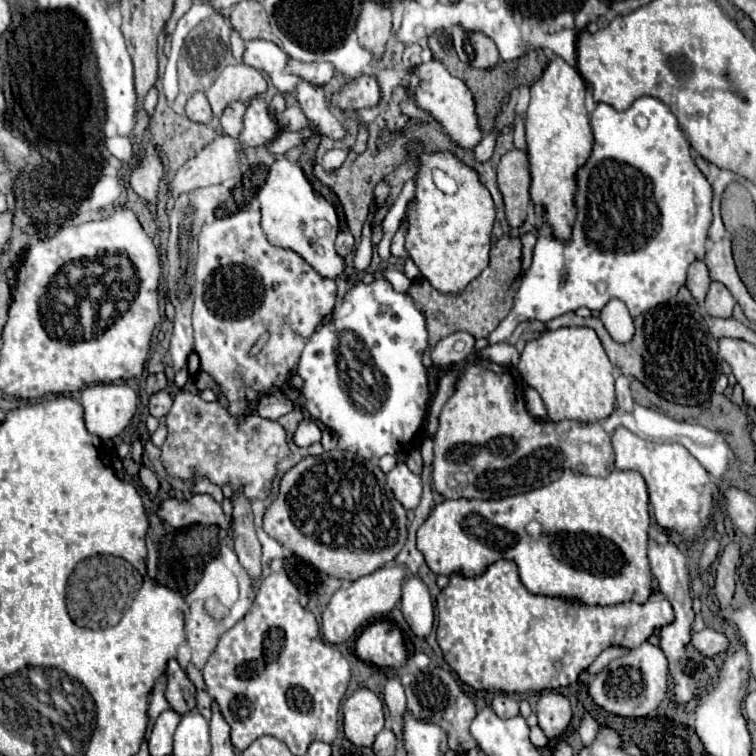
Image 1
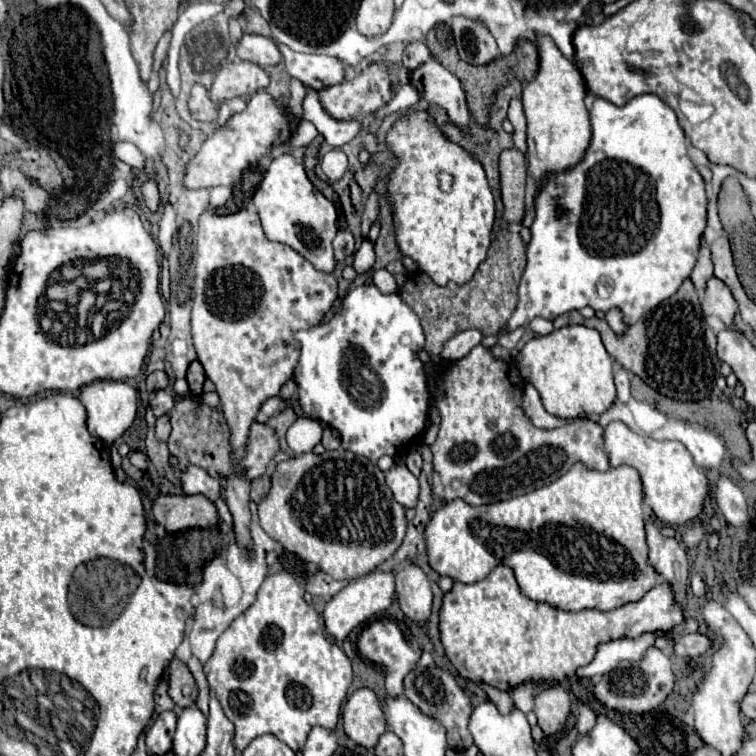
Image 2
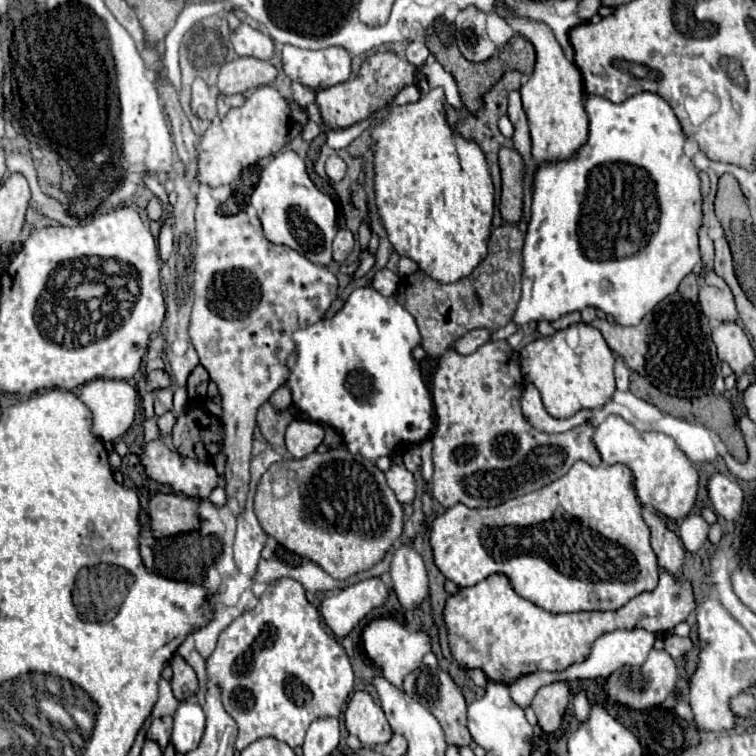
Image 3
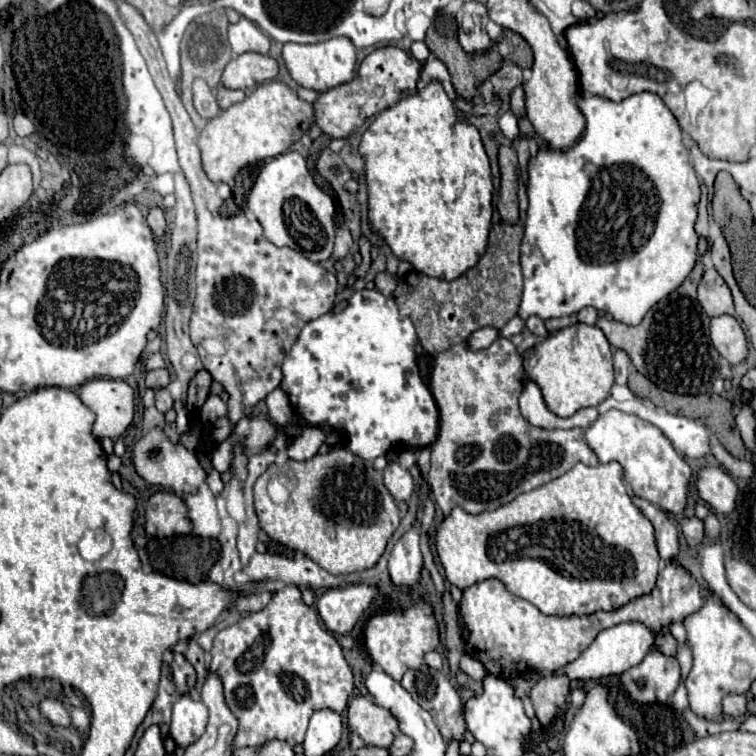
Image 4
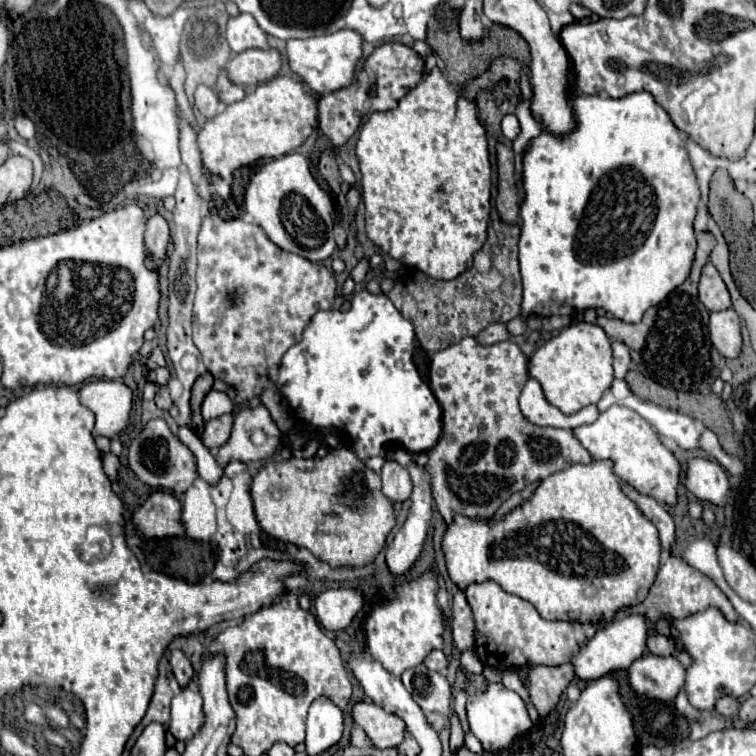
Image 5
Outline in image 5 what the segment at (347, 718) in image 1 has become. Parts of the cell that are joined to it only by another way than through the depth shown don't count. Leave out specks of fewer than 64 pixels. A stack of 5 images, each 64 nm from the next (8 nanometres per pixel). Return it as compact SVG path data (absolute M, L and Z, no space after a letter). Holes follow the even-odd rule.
M356 702L352 718L376 748L396 748L404 740L404 722L396 714L384 712L384 708L372 702Z

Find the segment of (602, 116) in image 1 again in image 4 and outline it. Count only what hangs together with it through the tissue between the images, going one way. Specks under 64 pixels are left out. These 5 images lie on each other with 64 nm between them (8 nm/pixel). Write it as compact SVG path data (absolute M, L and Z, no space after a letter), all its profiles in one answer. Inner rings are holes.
M640 92L632 94L622 102L612 102L602 96L582 96L580 98L580 110L586 118L586 130L578 144L574 144L570 150L550 150L540 148L536 156L530 160L528 166L528 212L526 212L526 226L524 226L524 238L520 248L520 262L522 262L522 274L524 274L524 294L518 308L518 316L522 320L530 316L538 316L542 320L558 318L558 316L570 316L580 312L586 306L592 306L602 312L610 312L614 320L624 324L640 324L644 314L658 304L664 296L674 292L684 278L690 274L698 260L698 234L694 230L696 216L698 216L698 202L700 202L700 184L698 176L690 164L690 152L686 150L682 142L682 130L670 112L670 108L660 100L660 96L652 92Z

